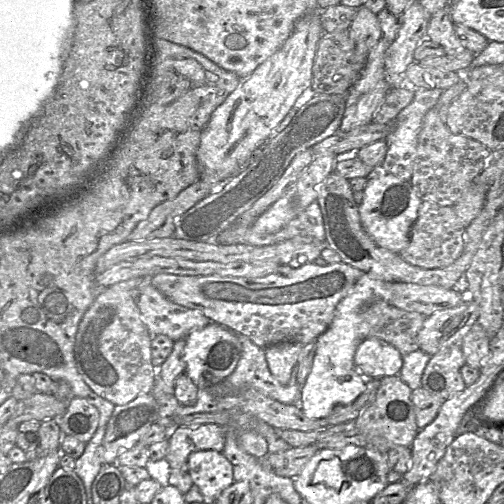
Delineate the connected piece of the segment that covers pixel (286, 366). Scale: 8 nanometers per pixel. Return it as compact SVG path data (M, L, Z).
M282 341L264 348L268 368L280 383L290 380L303 346L304 344L295 341Z

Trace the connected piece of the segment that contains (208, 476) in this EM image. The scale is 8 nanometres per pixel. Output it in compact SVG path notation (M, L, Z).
M209 449L190 454L186 470L200 489L203 502L214 502L234 482L231 463L223 451Z

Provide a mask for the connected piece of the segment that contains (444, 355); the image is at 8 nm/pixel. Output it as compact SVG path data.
M459 344L443 348L431 355L422 375L422 387L440 399L452 398L466 388L461 375L465 363Z

